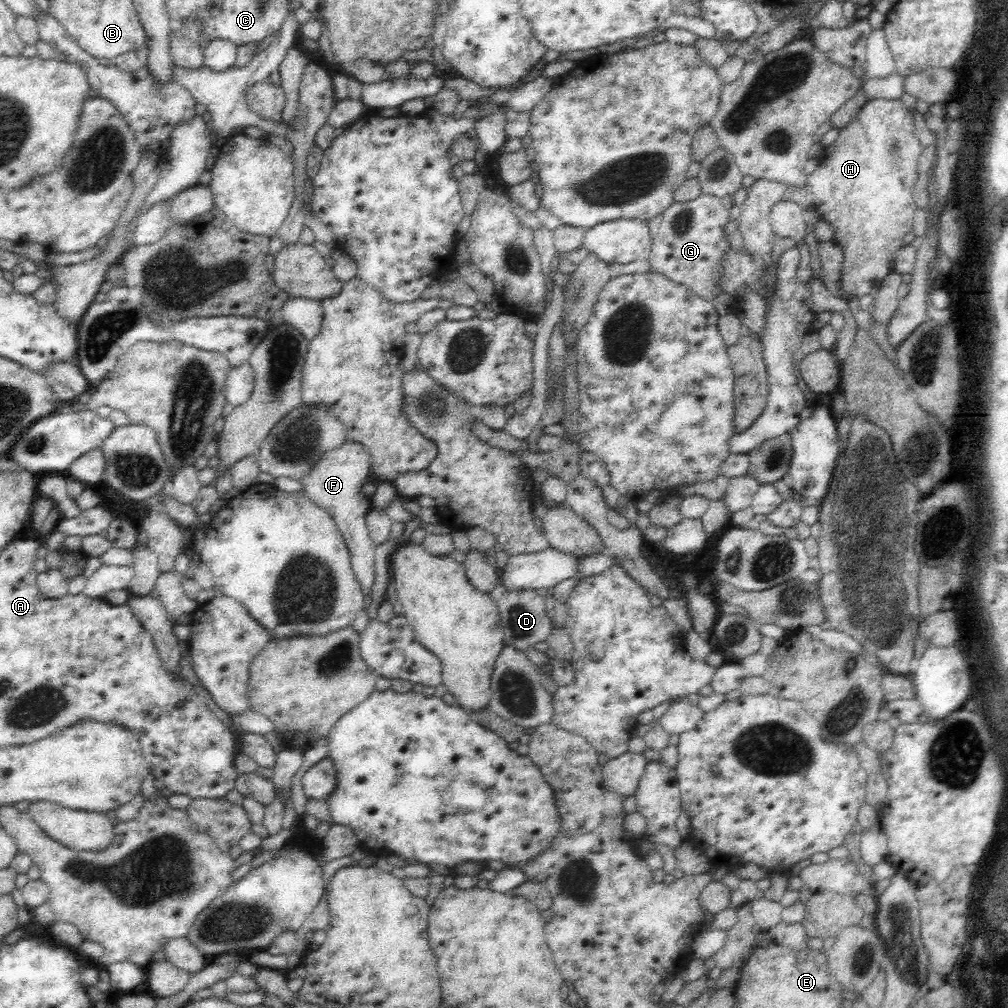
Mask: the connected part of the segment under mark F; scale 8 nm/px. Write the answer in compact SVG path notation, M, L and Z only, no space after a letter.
M355 440L346 441L340 448L325 452L312 470L301 480L305 495L312 502L326 508L335 520L350 552L351 567L367 603L374 586L374 557L377 546L370 538L365 521L373 504L369 497L360 493L360 484L372 480L370 459L370 453L363 444Z

